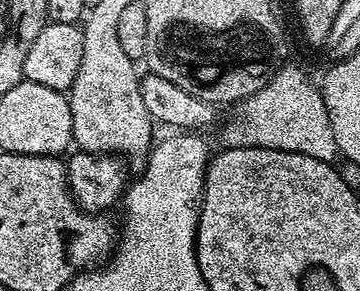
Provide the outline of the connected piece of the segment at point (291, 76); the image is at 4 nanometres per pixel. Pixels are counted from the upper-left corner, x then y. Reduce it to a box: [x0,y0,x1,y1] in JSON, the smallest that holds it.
[222,67,339,164]

